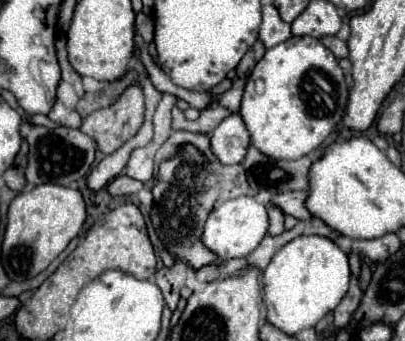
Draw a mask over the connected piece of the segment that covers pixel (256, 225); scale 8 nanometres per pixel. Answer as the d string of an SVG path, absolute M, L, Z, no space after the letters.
M239 196L227 202L217 204L205 226L203 226L203 234L201 234L201 242L205 248L209 248L219 260L229 260L229 258L243 258L247 254L251 254L259 242L263 240L263 236L267 234L267 210L263 204L259 204L255 198L251 196Z

